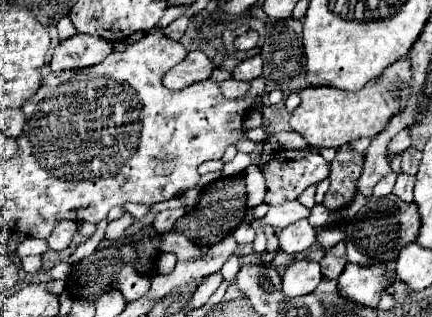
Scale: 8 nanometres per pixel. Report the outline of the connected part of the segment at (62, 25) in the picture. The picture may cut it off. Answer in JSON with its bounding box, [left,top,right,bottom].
[57,16,77,40]

